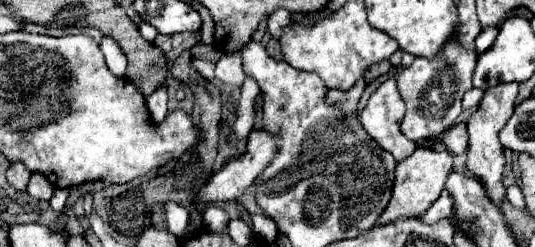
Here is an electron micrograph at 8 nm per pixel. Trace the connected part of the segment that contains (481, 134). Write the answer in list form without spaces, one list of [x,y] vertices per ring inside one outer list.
[[[509,82],[509,84],[497,84],[493,88],[487,88],[477,112],[473,112],[467,120],[467,128],[469,128],[469,150],[467,150],[467,170],[475,176],[479,176],[485,184],[485,190],[489,194],[489,198],[501,206],[501,198],[505,192],[505,186],[501,184],[501,174],[503,174],[503,166],[505,166],[505,156],[503,156],[503,146],[497,138],[499,130],[503,128],[503,124],[507,124],[513,108],[515,108],[515,98],[517,98],[517,90],[519,84],[517,82]]]

